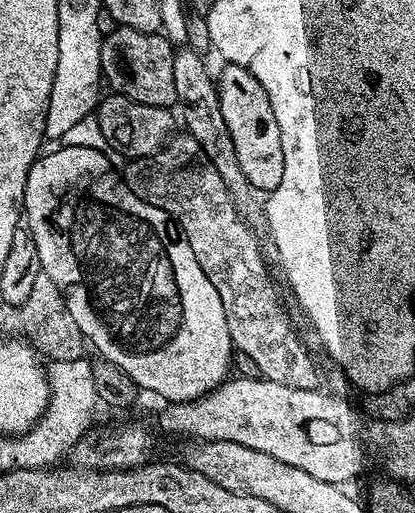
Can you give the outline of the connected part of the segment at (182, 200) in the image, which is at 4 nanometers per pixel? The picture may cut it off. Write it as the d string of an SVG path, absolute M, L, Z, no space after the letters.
M186 132L180 134L180 138L172 137L151 157L131 158L122 167L123 181L138 198L154 206L160 206L178 222L183 237L189 240L189 248L193 248L193 256L197 256L197 264L201 264L201 272L209 276L209 284L213 284L213 288L217 288L217 296L221 296L221 304L225 308L225 324L229 324L232 347L245 352L245 356L249 356L249 360L257 364L259 374L269 382L285 384L285 388L320 389L319 370L315 367L310 352L303 347L298 332L291 327L282 304L279 303L279 294L271 283L271 276L267 272L266 264L263 263L263 254L259 251L259 244L255 240L256 233L239 213L238 206L225 188L225 180L221 180L217 168L213 168L201 144L197 144L197 140L193 140Z

